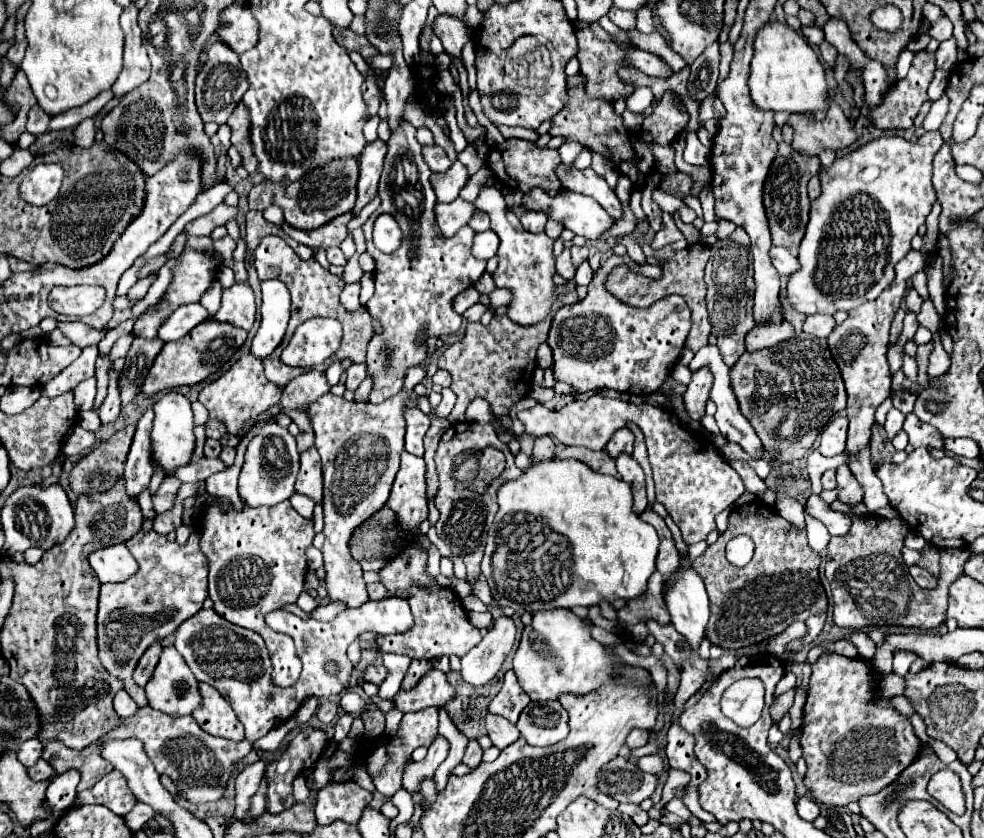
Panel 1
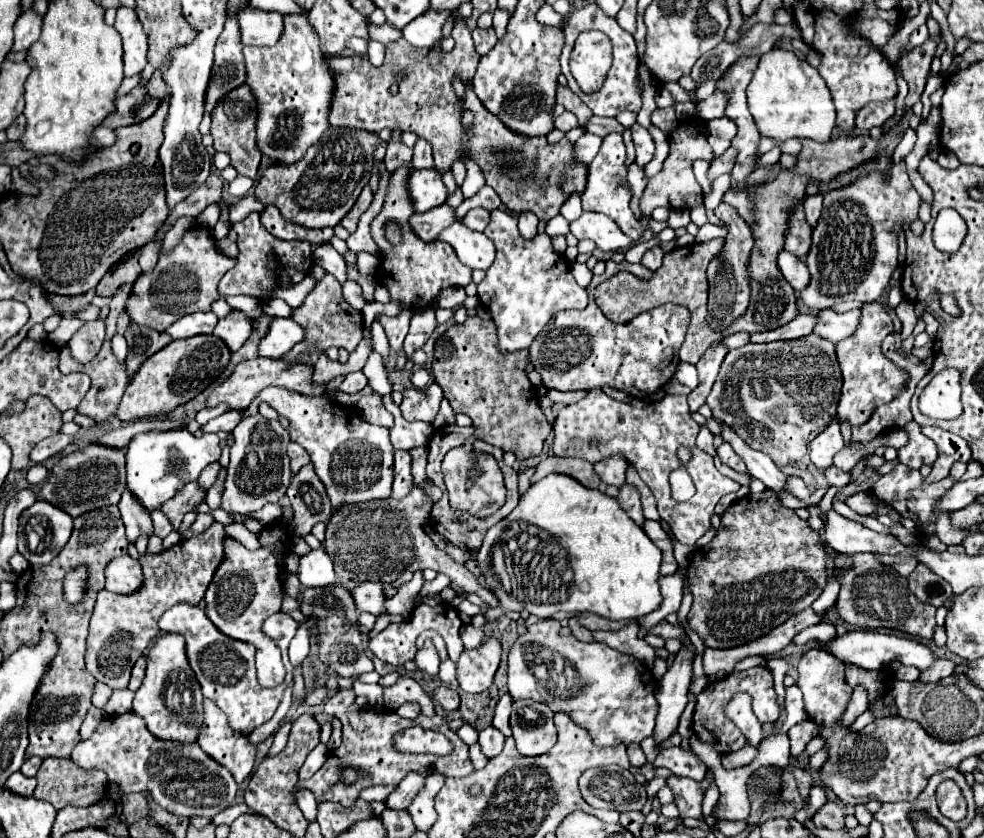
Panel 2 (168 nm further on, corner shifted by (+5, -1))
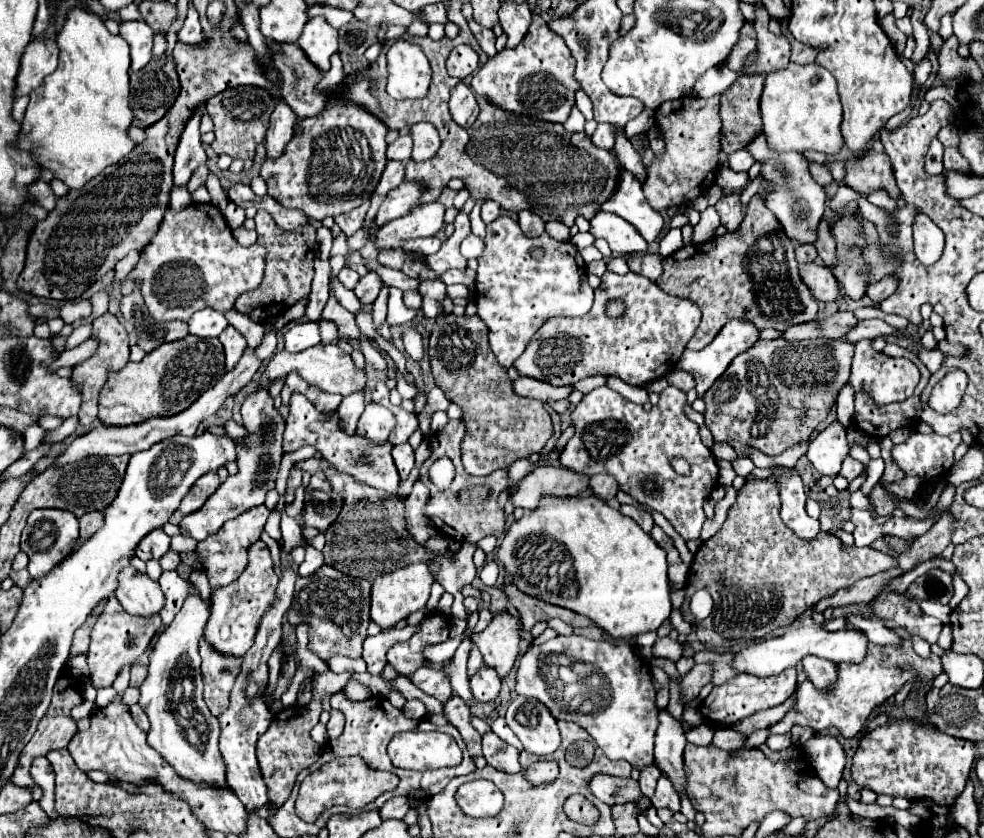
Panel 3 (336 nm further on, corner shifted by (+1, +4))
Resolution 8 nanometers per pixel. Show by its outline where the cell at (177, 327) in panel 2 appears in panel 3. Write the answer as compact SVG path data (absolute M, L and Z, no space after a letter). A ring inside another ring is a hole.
M202 309L194 313L188 321L190 333L198 337L218 337L226 329L228 321L224 313L218 313L216 309Z

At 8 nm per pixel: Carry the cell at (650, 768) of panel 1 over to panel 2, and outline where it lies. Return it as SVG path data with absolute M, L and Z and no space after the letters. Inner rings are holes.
M680 746L662 750L658 754L654 766L664 766L676 776L694 778L694 780L704 780L706 772L708 772L708 766L692 750L684 750Z

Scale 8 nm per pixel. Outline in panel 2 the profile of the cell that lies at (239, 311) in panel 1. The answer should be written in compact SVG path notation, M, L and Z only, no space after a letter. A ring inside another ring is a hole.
M234 310L226 318L218 320L218 324L214 328L214 336L222 338L222 342L226 342L230 352L236 352L248 340L250 330L252 330L250 320L240 310Z

